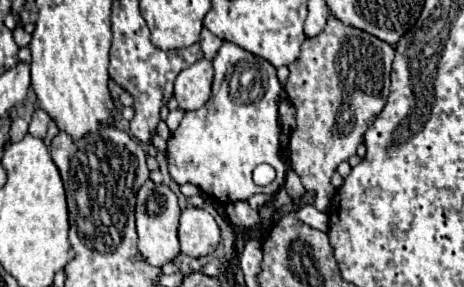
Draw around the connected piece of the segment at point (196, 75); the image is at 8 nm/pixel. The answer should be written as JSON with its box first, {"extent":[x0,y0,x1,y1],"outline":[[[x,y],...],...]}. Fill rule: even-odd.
{"extent":[174,58,212,110],"outline":[[[204,58],[178,74],[174,82],[174,98],[182,110],[196,110],[208,102],[212,94],[212,76],[212,64]]]}

